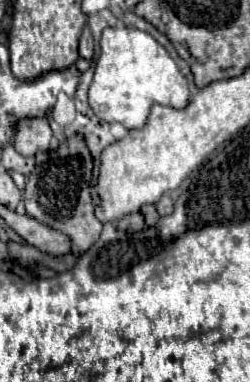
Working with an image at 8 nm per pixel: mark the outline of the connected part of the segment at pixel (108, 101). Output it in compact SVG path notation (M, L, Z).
M130 26L106 28L100 38L100 50L102 52L96 62L88 102L94 114L104 118L106 122L120 122L128 130L142 128L152 104L172 108L184 108L188 104L190 90L186 78L180 74L176 62L166 52L166 48L148 32Z

